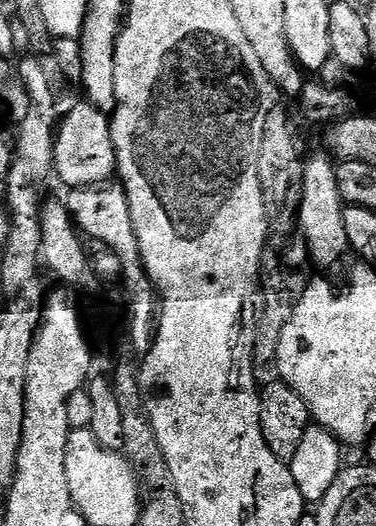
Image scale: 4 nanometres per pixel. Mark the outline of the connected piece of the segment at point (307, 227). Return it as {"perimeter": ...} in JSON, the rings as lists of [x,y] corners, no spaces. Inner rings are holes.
{"perimeter":[[[317,156],[304,163],[301,176],[301,200],[298,208],[297,228],[304,238],[304,247],[311,264],[329,268],[348,253],[349,239],[343,225],[344,205],[338,192],[336,165],[323,156]]]}

